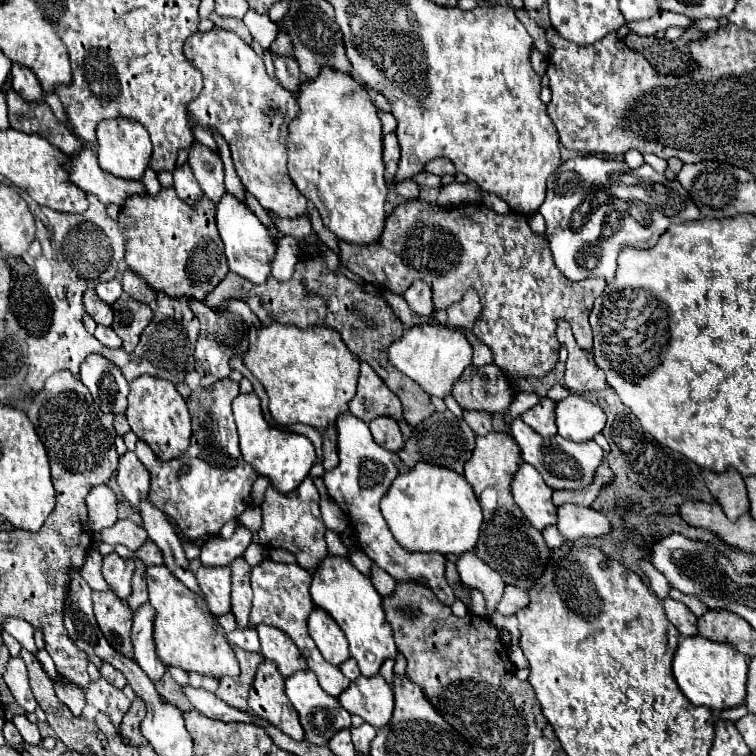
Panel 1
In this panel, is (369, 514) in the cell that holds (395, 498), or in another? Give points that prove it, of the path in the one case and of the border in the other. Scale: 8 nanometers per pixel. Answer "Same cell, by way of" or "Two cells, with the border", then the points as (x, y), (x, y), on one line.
Two cells, with the border (400, 475), (395, 478), (389, 491), (380, 501), (380, 509), (395, 540), (405, 550), (413, 552)

